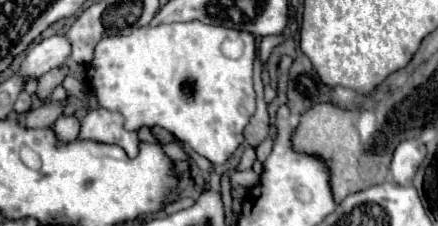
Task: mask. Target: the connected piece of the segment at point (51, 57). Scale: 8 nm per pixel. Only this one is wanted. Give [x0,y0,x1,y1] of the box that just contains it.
[20,36,72,78]

